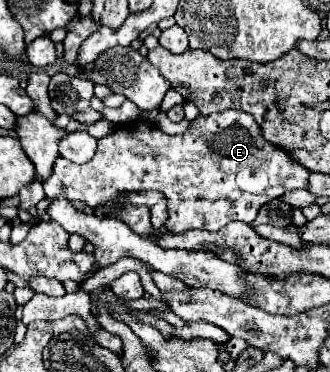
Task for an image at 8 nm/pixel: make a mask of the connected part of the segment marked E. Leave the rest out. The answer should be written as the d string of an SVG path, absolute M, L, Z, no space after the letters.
M227 109L209 117L199 115L185 133L177 135L166 134L159 127L155 127L155 123L147 123L147 119L129 121L97 141L95 157L89 163L75 165L71 161L57 159L53 175L43 185L47 199L57 197L57 191L63 189L65 199L83 201L89 207L97 207L99 203L105 203L129 191L163 191L169 207L169 219L165 227L171 233L183 233L189 229L219 231L231 221L251 223L257 217L259 209L271 199L291 189L305 189L307 177L309 171L303 171L303 167L291 161L291 157L287 157L285 151L271 147L271 143L267 143L263 135L259 135L259 125L253 121L249 113L239 109Z

